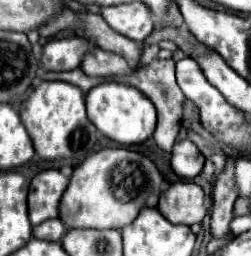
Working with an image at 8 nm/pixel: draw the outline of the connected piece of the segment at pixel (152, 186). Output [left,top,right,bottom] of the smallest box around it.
[60,147,162,229]

